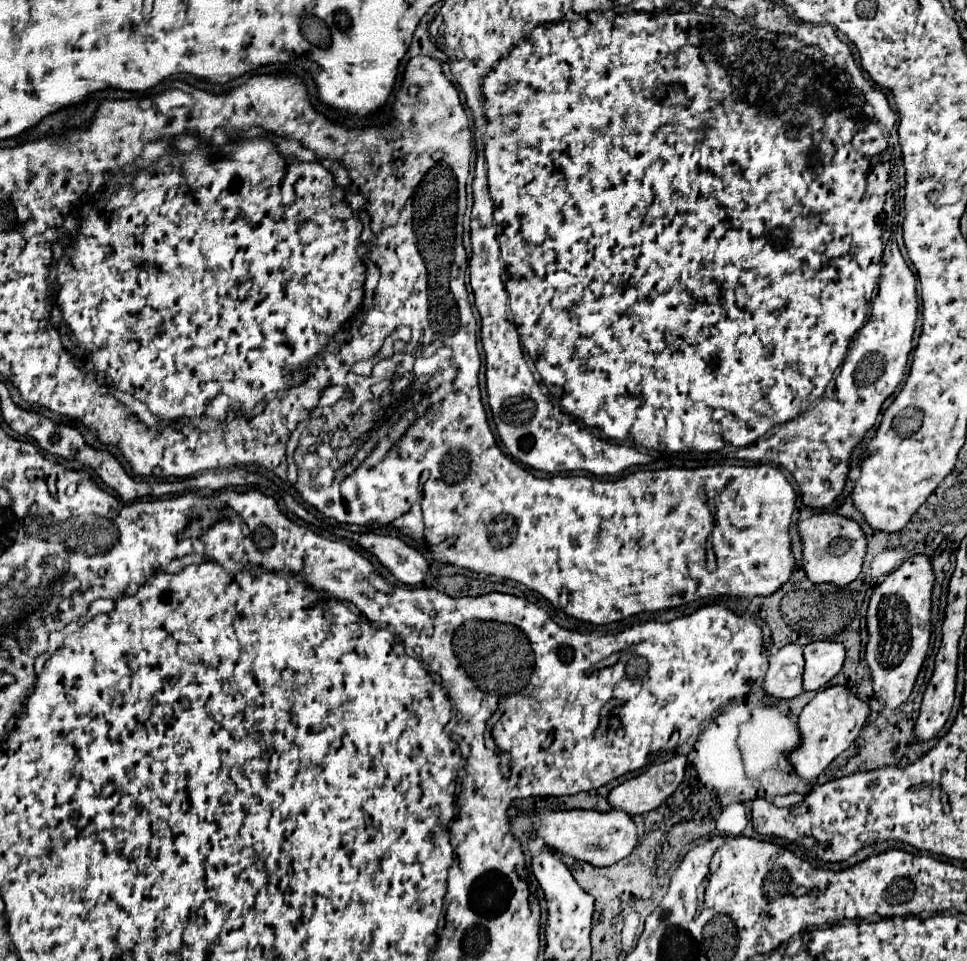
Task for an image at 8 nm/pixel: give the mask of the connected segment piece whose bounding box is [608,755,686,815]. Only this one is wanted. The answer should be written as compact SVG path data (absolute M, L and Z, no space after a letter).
M676 755L674 759L652 765L638 777L632 777L610 791L608 801L612 807L622 809L630 815L648 813L660 807L682 783L686 771L686 755Z

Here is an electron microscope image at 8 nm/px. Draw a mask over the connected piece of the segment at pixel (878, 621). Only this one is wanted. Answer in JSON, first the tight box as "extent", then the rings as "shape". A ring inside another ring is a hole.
{"extent":[866,553,936,709],"shape":[[[918,553],[908,557],[872,593],[866,617],[868,619],[866,663],[872,669],[874,697],[878,697],[878,701],[884,707],[896,709],[910,697],[916,677],[922,669],[922,663],[928,655],[934,581],[936,577],[930,557]]]}

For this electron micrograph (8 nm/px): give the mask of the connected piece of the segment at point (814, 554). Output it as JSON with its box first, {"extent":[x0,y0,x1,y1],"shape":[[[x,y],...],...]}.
{"extent":[798,513,866,587],"shape":[[[816,513],[808,519],[798,521],[798,529],[804,545],[802,567],[810,581],[834,583],[838,587],[844,587],[858,579],[866,555],[866,537],[862,527],[854,519],[836,513]]]}

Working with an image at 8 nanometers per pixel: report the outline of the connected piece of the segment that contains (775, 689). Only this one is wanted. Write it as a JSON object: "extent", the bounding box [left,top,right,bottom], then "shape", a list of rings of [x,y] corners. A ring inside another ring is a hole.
{"extent":[764,645,804,699],"shape":[[[786,645],[778,653],[770,655],[770,669],[764,677],[764,691],[778,699],[794,699],[804,693],[804,647]]]}

